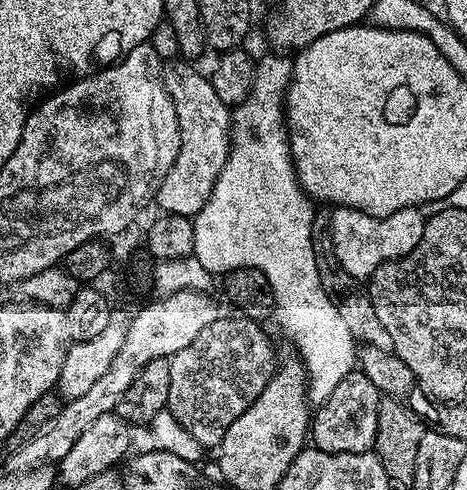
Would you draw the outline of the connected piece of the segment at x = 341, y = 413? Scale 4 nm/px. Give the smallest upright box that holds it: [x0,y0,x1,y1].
[310,370,380,454]

